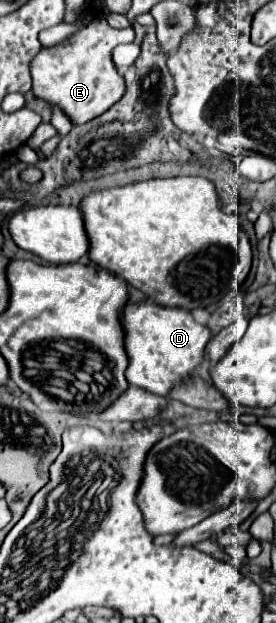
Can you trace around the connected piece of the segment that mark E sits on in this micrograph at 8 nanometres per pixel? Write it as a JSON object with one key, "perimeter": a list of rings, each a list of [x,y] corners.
{"perimeter":[[[94,19],[88,27],[72,33],[66,41],[42,47],[30,61],[32,93],[40,99],[52,99],[60,103],[62,111],[68,111],[72,123],[86,123],[96,115],[102,115],[124,95],[124,79],[112,67],[110,53],[120,43],[134,41],[134,29],[112,29],[106,19]]]}

